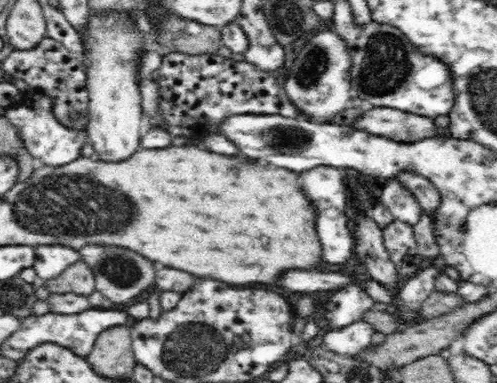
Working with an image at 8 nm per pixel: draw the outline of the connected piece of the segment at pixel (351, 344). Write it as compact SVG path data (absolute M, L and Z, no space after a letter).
M359 319L338 329L330 328L323 336L322 346L340 355L357 358L371 345L370 340L376 330L372 324Z

